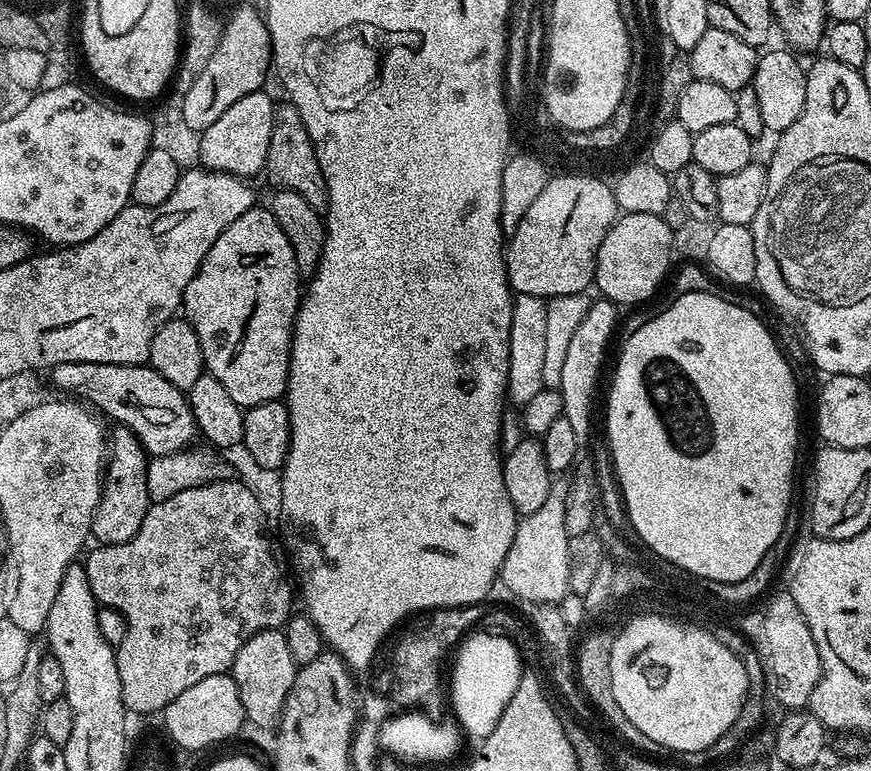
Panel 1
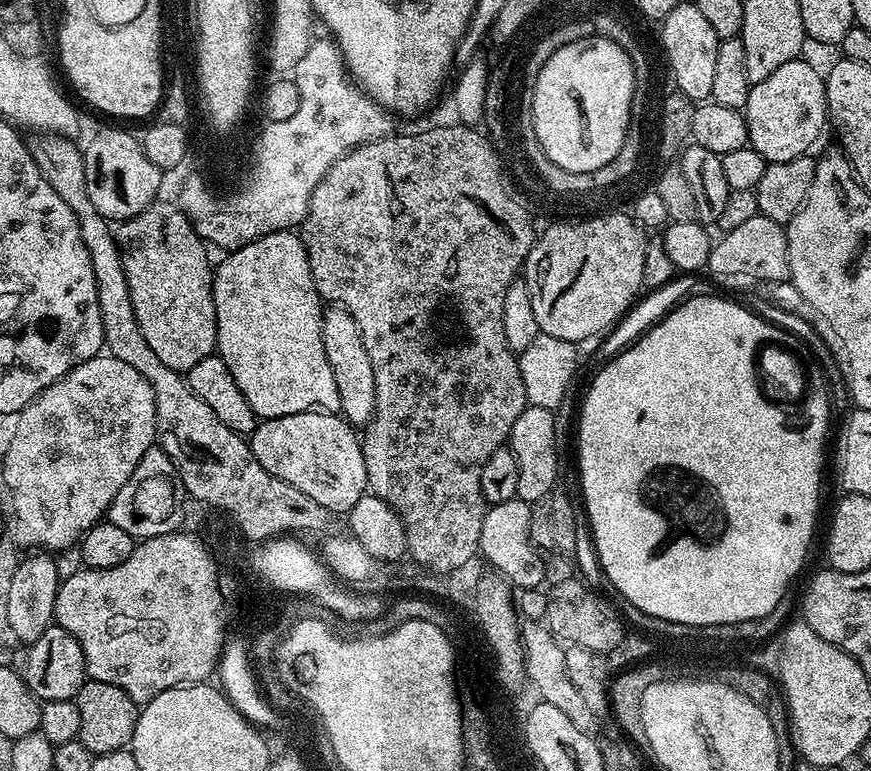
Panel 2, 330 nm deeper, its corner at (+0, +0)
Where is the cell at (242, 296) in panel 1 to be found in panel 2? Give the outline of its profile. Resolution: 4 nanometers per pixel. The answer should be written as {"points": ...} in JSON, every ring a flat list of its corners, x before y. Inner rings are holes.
{"points":[[295,231,271,232,260,236,256,240,249,240,241,248,233,248,221,264,215,265,212,274,212,293,214,294,214,306,216,307,216,352,224,359,230,374,234,374,234,382,238,382,238,390,246,397,246,402,254,410,254,414,260,420,270,418,282,418,286,414,298,414,299,412,340,412,340,399,338,398,338,386,334,383,334,374,330,371,330,362,326,362,326,350,322,350,322,301,318,290,314,286,314,278,310,270,308,255,304,249,304,241]]}

